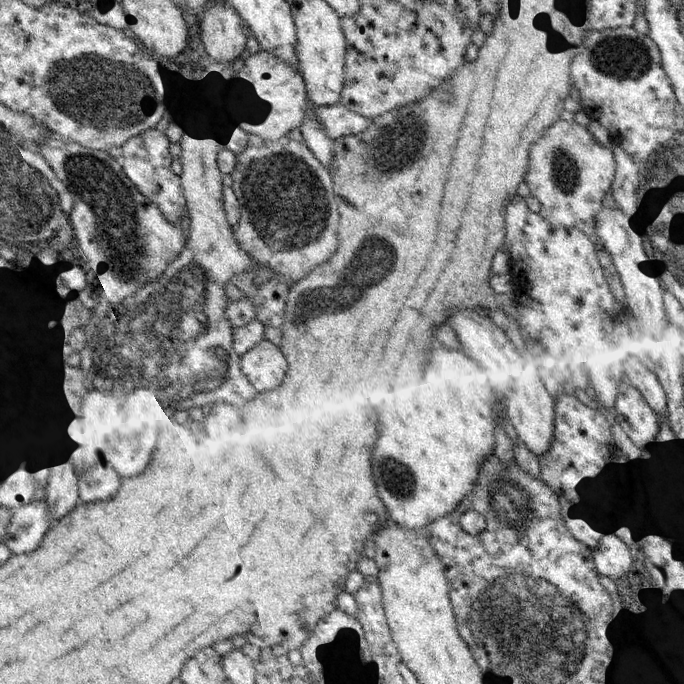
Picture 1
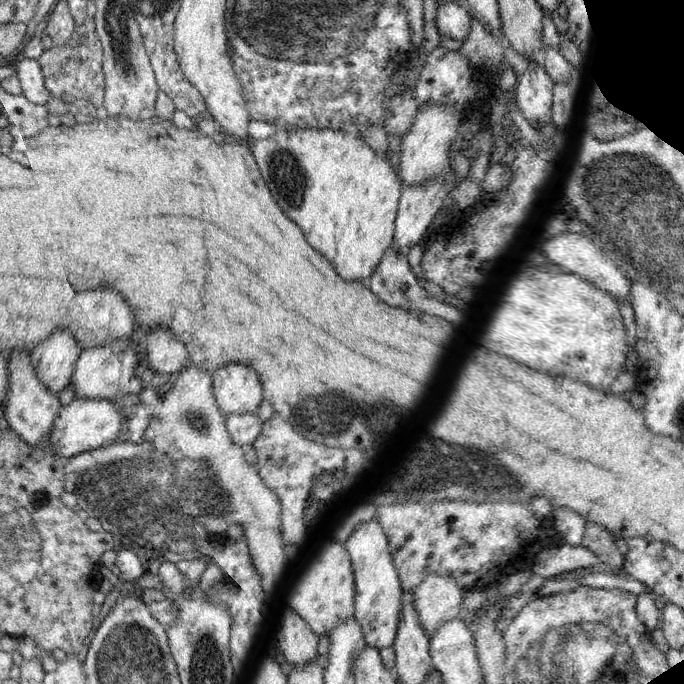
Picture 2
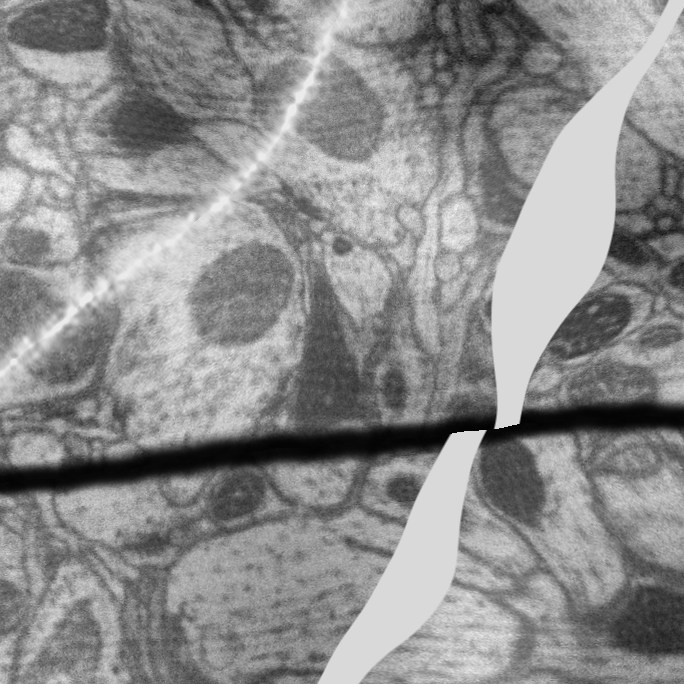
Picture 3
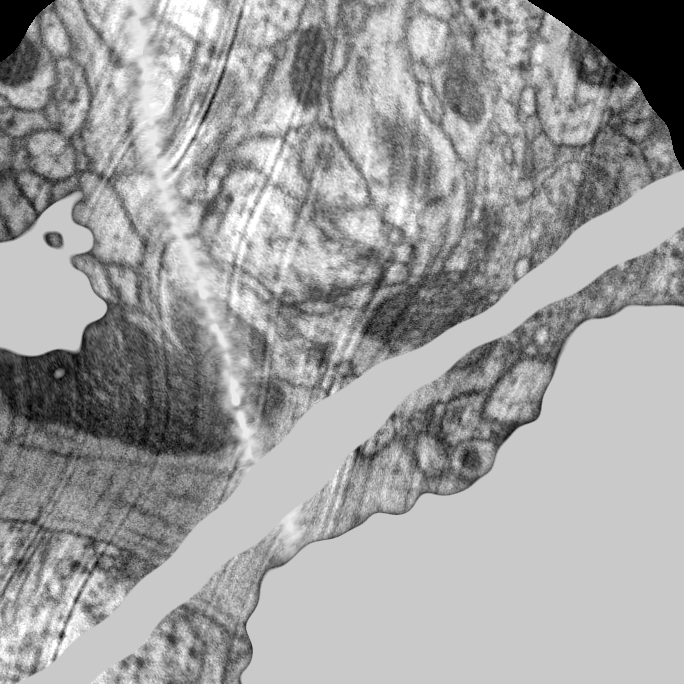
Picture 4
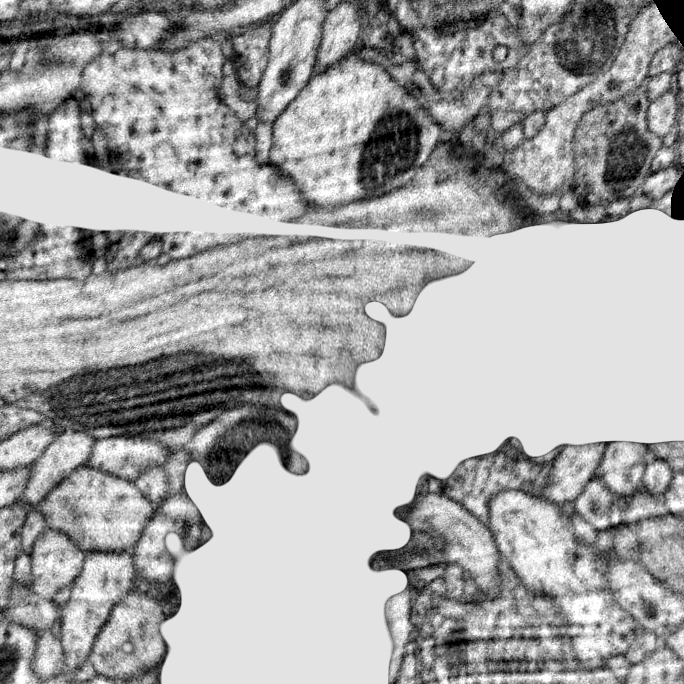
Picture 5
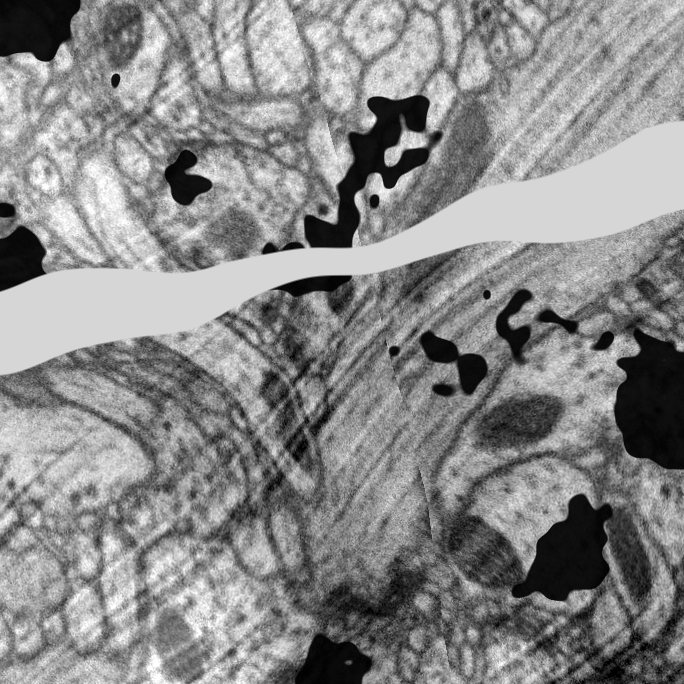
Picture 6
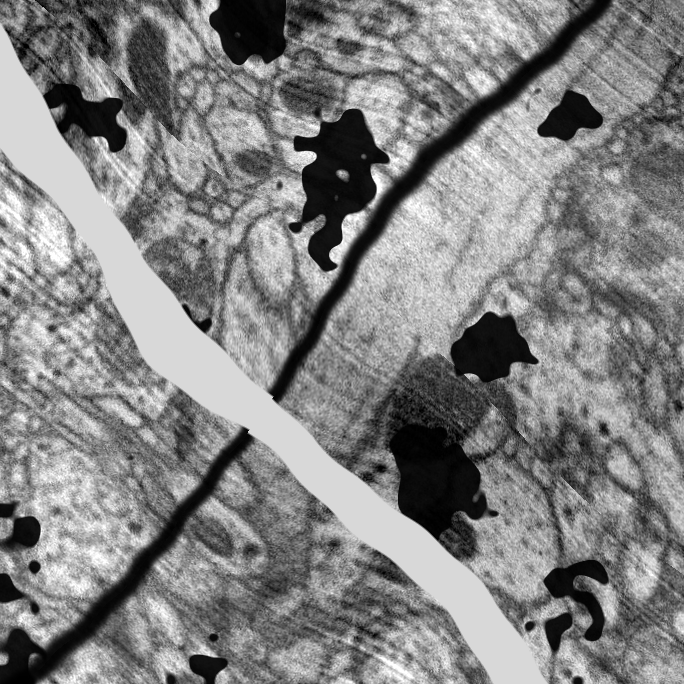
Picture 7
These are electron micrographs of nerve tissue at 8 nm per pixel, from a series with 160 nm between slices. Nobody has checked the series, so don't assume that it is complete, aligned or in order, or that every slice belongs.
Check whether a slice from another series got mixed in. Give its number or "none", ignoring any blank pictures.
3

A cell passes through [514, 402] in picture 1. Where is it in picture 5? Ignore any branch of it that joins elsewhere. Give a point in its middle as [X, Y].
[343, 27]

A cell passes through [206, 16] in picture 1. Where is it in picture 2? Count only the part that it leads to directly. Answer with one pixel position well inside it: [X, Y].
[297, 644]

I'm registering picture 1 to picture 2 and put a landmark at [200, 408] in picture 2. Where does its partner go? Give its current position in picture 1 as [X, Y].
[224, 371]

